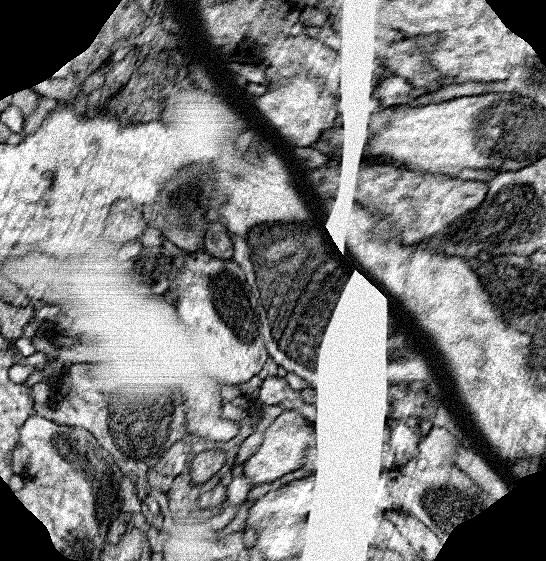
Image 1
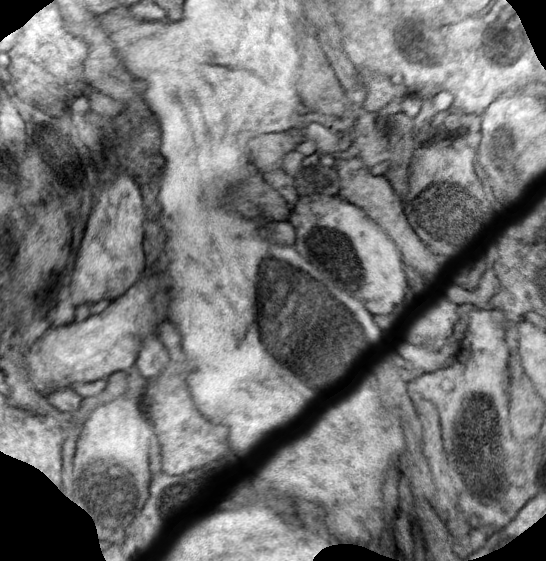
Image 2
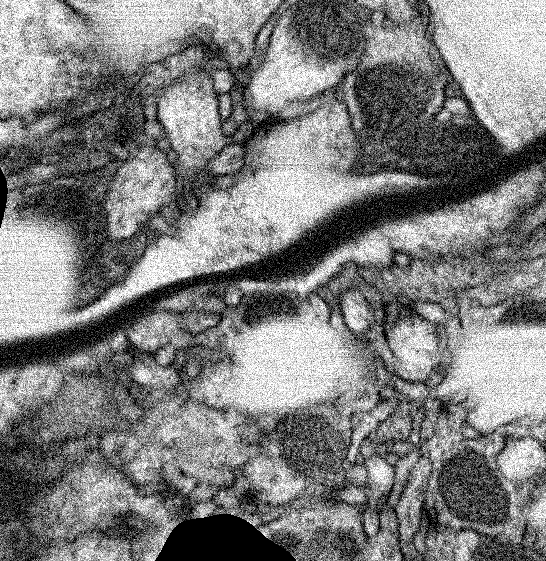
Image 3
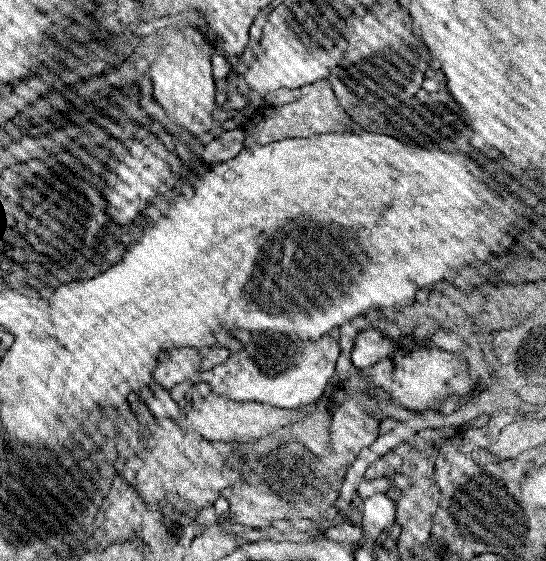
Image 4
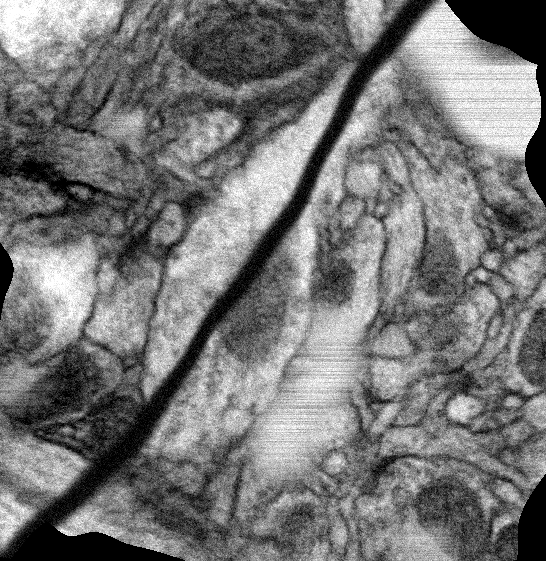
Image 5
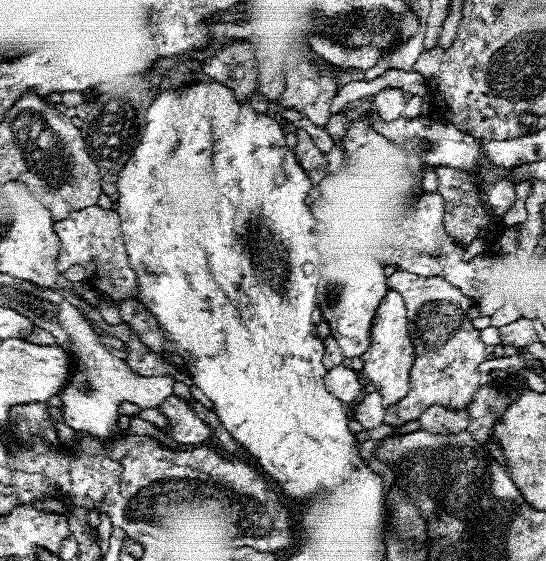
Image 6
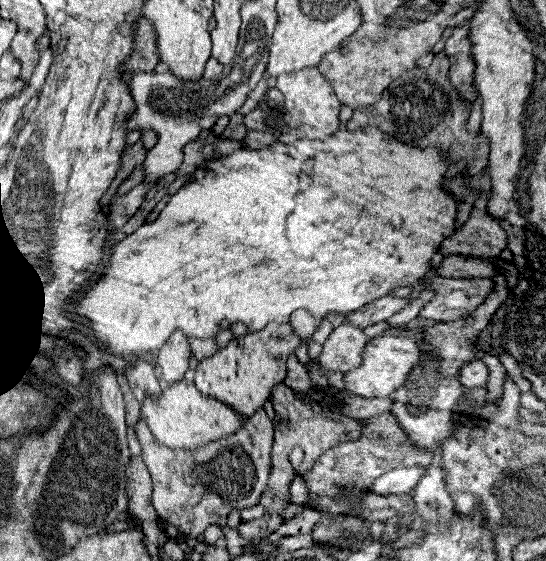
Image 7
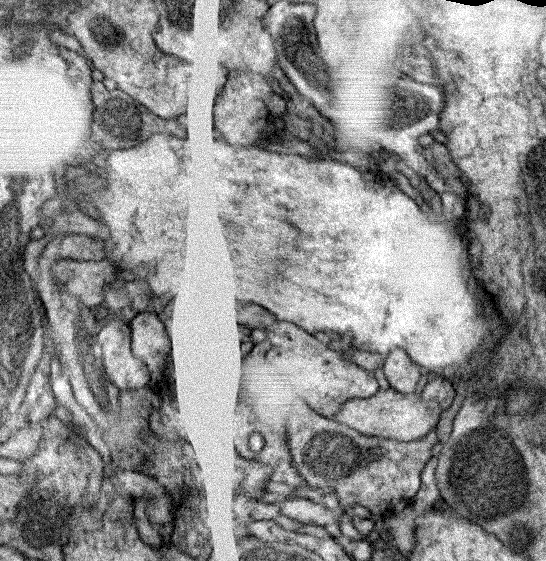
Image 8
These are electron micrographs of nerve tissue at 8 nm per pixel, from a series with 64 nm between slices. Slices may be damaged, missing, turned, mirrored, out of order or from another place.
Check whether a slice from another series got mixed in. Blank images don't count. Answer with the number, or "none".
none

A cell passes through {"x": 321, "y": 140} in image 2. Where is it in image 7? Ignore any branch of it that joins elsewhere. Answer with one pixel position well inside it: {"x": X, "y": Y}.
{"x": 142, "y": 376}

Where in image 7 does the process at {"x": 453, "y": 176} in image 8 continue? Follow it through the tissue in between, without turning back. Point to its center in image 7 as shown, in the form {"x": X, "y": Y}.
{"x": 134, "y": 155}

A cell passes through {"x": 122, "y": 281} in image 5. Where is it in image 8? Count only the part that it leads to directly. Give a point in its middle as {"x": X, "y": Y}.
{"x": 239, "y": 113}

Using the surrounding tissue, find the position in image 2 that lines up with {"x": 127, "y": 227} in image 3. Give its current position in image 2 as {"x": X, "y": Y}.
{"x": 131, "y": 199}

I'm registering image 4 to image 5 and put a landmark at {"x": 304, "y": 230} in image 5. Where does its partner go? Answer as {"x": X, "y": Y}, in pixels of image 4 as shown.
{"x": 238, "y": 316}

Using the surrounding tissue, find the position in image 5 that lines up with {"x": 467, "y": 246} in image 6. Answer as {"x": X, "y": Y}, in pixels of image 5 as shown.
{"x": 442, "y": 359}

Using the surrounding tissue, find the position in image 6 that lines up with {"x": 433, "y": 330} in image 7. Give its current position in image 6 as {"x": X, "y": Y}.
{"x": 342, "y": 121}

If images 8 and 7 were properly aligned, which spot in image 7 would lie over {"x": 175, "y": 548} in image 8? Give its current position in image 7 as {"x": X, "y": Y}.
{"x": 365, "y": 547}

